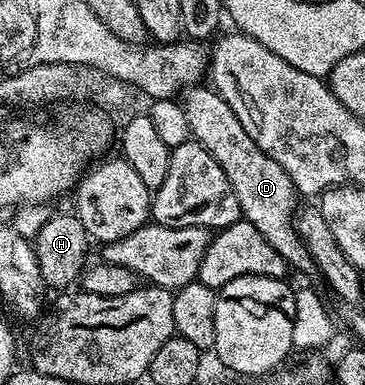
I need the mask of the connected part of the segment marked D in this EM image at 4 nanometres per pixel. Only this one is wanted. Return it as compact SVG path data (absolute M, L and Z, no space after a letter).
M203 86L185 87L181 92L191 139L200 143L213 157L213 161L225 169L225 177L229 177L229 185L233 185L233 193L237 193L240 216L260 231L264 240L284 258L288 268L318 280L317 261L313 261L305 241L299 239L297 229L293 226L297 214L297 192L289 173L285 173L285 169L281 169L273 157L266 155L257 141L249 137L249 133L245 133L245 125L237 121L237 113L233 113L218 91Z

